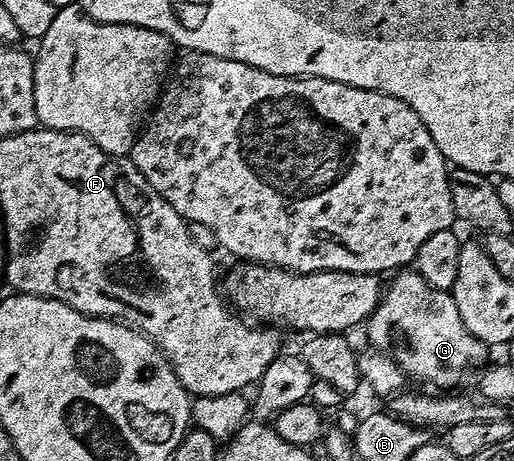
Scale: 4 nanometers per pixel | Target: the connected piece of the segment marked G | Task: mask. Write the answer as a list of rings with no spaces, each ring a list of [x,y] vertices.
[[[413,269],[402,270],[392,279],[393,284],[384,288],[379,305],[369,314],[367,328],[373,342],[370,344],[390,355],[406,376],[414,375],[425,383],[434,383],[437,389],[456,388],[453,386],[468,371],[476,372],[486,362],[490,348],[463,325],[463,317],[459,317],[450,292],[427,285],[423,276]]]

